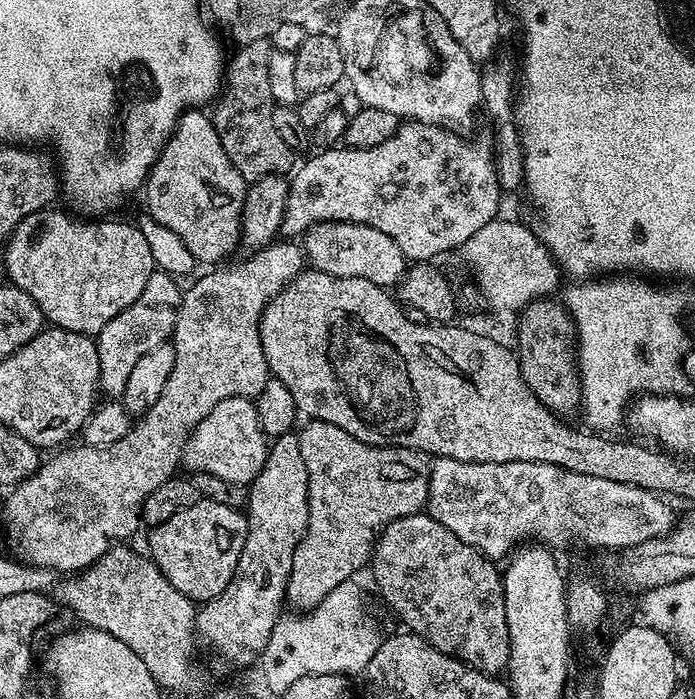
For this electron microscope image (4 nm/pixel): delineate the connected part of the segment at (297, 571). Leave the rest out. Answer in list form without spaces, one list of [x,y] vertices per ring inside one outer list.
[[[309,419],[305,424],[308,425],[302,430],[299,429],[298,435],[302,450],[302,462],[306,462],[306,474],[308,475],[308,525],[302,542],[298,542],[298,550],[294,550],[286,597],[287,603],[289,605],[292,603],[296,607],[293,609],[296,610],[309,610],[316,607],[340,583],[351,581],[356,576],[355,572],[360,572],[363,568],[365,571],[369,567],[372,549],[376,546],[376,539],[379,538],[380,532],[390,522],[403,516],[412,516],[415,512],[421,511],[428,503],[428,487],[430,486],[430,460],[423,452],[416,452],[412,448],[386,448],[382,444],[367,444],[354,438],[354,434],[346,434],[346,430],[338,430],[338,426],[334,426],[330,422]]]

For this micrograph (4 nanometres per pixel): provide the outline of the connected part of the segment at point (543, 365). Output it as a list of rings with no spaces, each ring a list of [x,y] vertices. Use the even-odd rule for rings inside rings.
[[[556,298],[532,300],[518,313],[520,329],[516,332],[516,344],[520,357],[520,369],[526,386],[538,397],[540,403],[557,414],[576,412],[580,407],[580,367],[576,365],[576,326],[565,305]]]

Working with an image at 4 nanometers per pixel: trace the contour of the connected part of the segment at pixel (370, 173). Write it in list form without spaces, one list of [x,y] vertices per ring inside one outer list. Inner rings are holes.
[[[408,120],[401,123],[399,130],[394,134],[394,138],[386,138],[386,142],[382,142],[378,146],[370,146],[369,148],[345,147],[341,156],[328,156],[332,154],[324,150],[317,151],[317,156],[310,157],[300,169],[297,167],[295,169],[295,172],[297,171],[296,177],[294,175],[291,177],[288,189],[288,205],[286,206],[284,221],[281,224],[281,233],[288,238],[300,238],[310,226],[321,224],[324,220],[341,220],[352,224],[374,226],[378,230],[382,230],[382,234],[387,234],[389,238],[394,238],[394,242],[398,242],[404,259],[408,262],[432,262],[437,259],[435,256],[440,256],[443,252],[450,251],[451,248],[463,249],[464,243],[470,238],[474,238],[474,234],[478,234],[478,230],[482,230],[482,226],[486,226],[486,222],[495,220],[501,215],[500,196],[502,197],[502,189],[496,173],[496,153],[493,145],[491,143],[483,144],[480,140],[472,140],[467,144],[464,139],[465,137],[460,132],[445,130],[439,124],[423,124],[421,120]]]

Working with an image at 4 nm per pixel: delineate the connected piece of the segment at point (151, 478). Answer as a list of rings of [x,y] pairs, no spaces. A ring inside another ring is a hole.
[[[273,242],[268,244],[255,254],[249,255],[249,260],[244,260],[241,264],[229,263],[227,266],[217,267],[215,270],[208,270],[201,280],[193,282],[189,288],[183,289],[180,298],[180,309],[176,315],[176,325],[170,337],[170,343],[174,350],[174,366],[170,370],[170,376],[166,378],[166,386],[162,386],[162,394],[158,398],[158,402],[154,402],[154,406],[150,406],[147,412],[143,413],[135,421],[132,429],[126,433],[118,442],[110,442],[106,446],[99,448],[98,446],[90,446],[89,444],[77,443],[77,448],[73,446],[64,446],[59,450],[53,451],[52,456],[43,461],[40,467],[28,480],[23,480],[15,488],[7,493],[8,496],[4,500],[4,528],[8,531],[8,544],[12,547],[11,555],[15,559],[25,563],[33,564],[35,568],[51,568],[57,574],[75,574],[89,565],[95,564],[98,557],[103,556],[109,548],[113,547],[117,542],[124,542],[127,536],[132,536],[136,532],[136,527],[141,527],[142,506],[146,502],[146,498],[150,498],[150,494],[158,486],[162,486],[162,482],[166,482],[169,478],[177,475],[178,469],[181,467],[184,459],[184,447],[190,438],[190,434],[198,426],[198,422],[202,422],[202,418],[206,418],[206,414],[210,414],[210,410],[214,410],[214,406],[218,406],[218,402],[222,402],[226,398],[234,398],[235,396],[247,396],[255,398],[259,396],[260,391],[266,386],[266,382],[270,379],[268,371],[268,363],[266,362],[266,354],[262,354],[262,342],[260,341],[260,319],[266,310],[268,303],[282,291],[295,278],[298,273],[305,271],[306,257],[303,247],[296,242],[284,242],[288,244],[280,244],[281,242]]]

